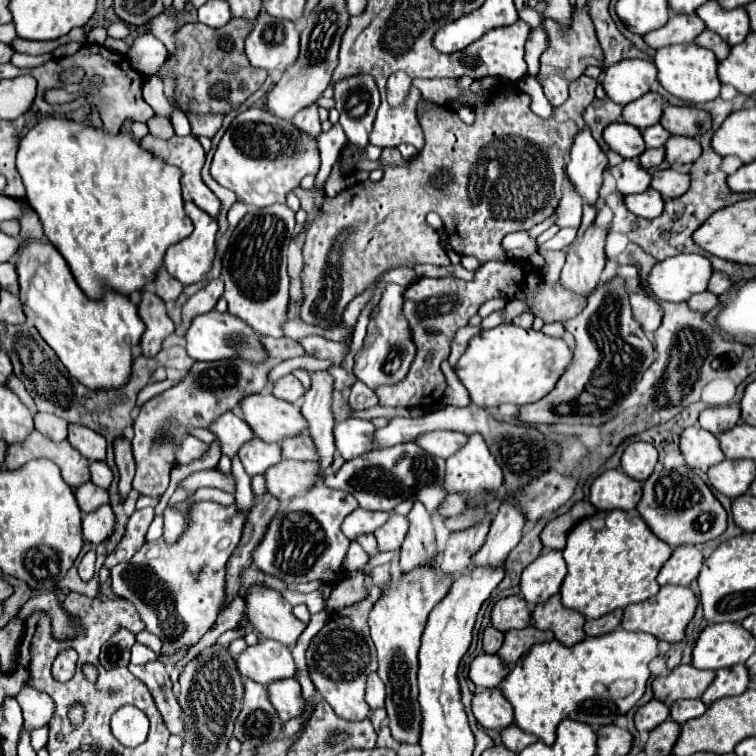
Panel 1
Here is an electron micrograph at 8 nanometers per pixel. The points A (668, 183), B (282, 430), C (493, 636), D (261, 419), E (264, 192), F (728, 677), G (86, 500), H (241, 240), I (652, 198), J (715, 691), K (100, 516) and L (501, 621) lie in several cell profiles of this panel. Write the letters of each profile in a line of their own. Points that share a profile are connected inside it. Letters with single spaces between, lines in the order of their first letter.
A
B D
C
E
F J
G
H
I
K
L

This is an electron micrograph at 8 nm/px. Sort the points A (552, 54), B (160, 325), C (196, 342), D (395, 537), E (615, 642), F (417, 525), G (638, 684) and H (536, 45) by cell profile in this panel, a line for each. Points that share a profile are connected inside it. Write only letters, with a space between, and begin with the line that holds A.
A
B
C
D
E G
F
H

